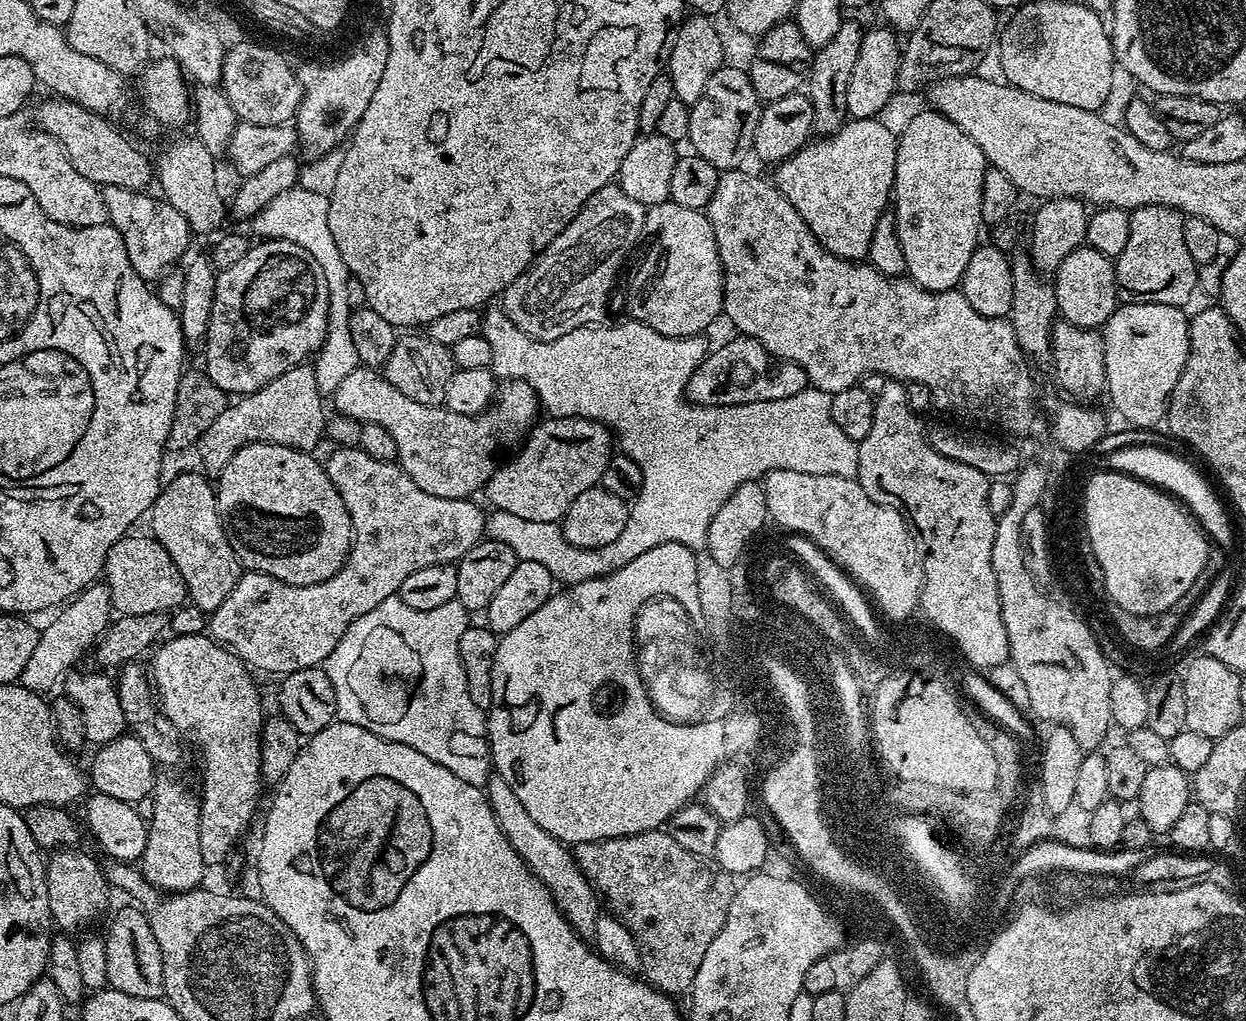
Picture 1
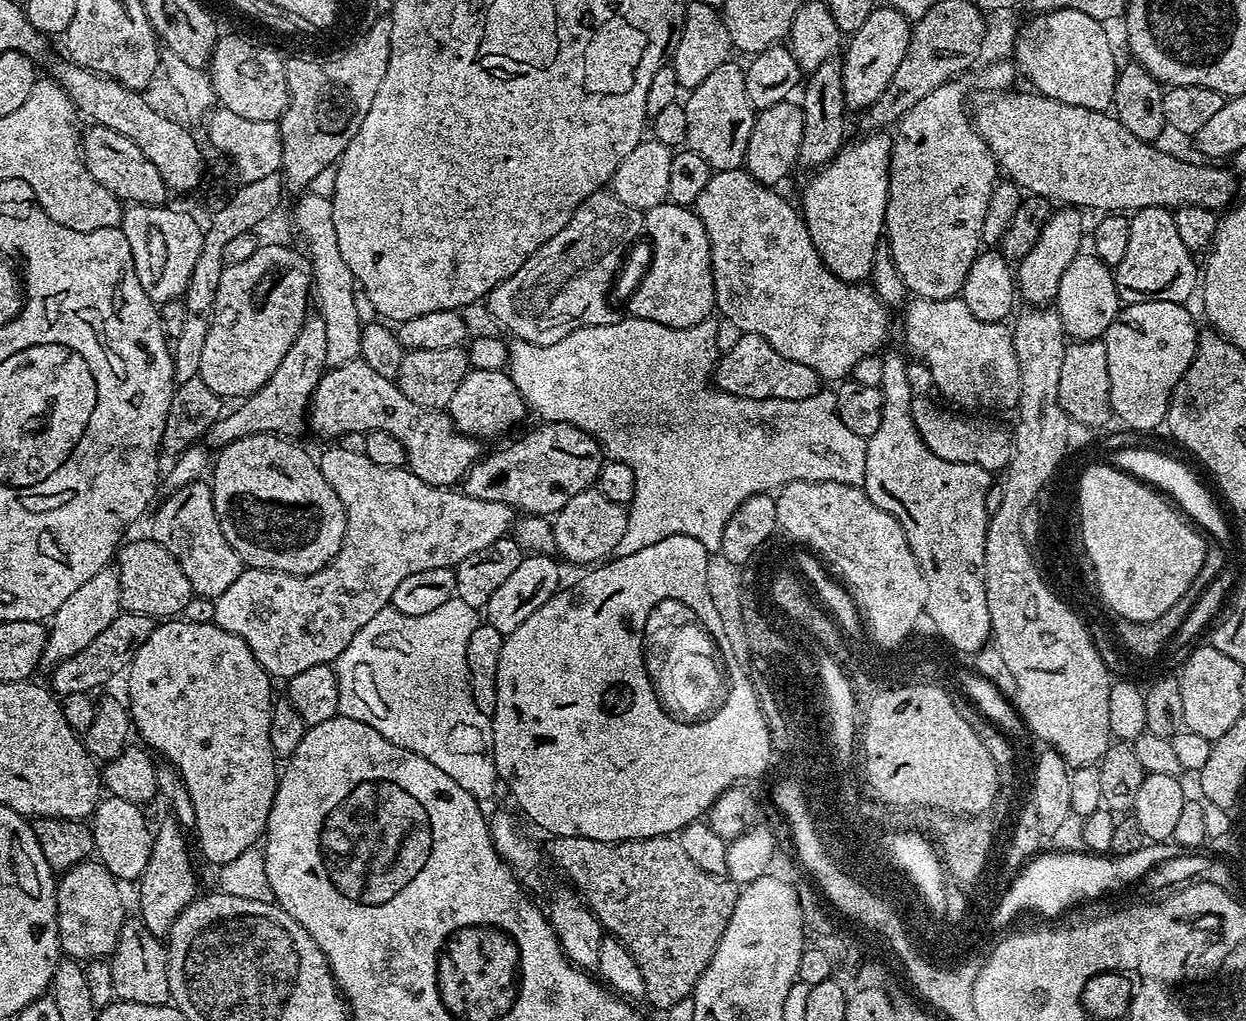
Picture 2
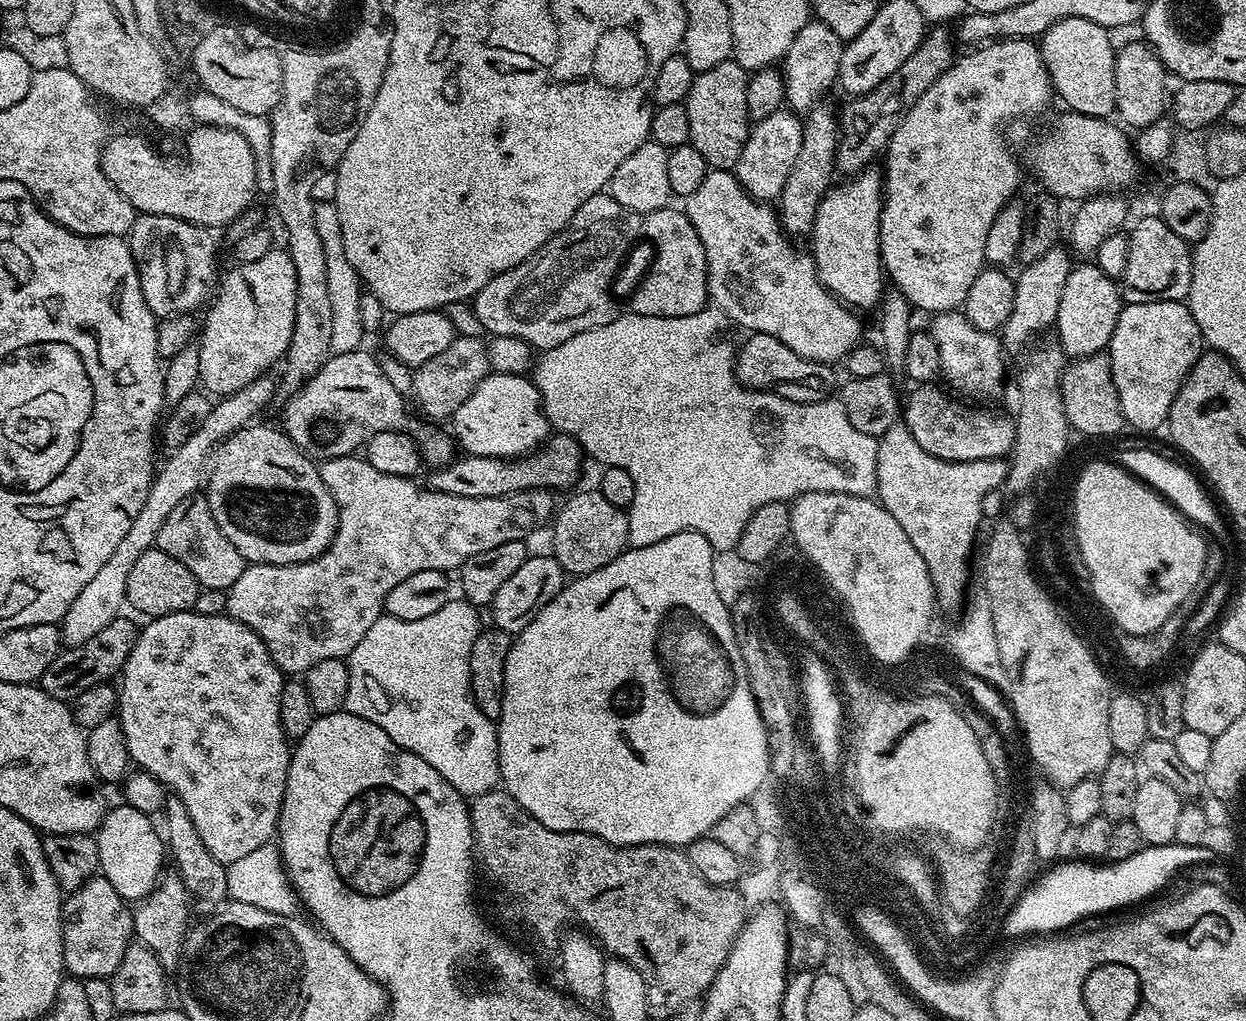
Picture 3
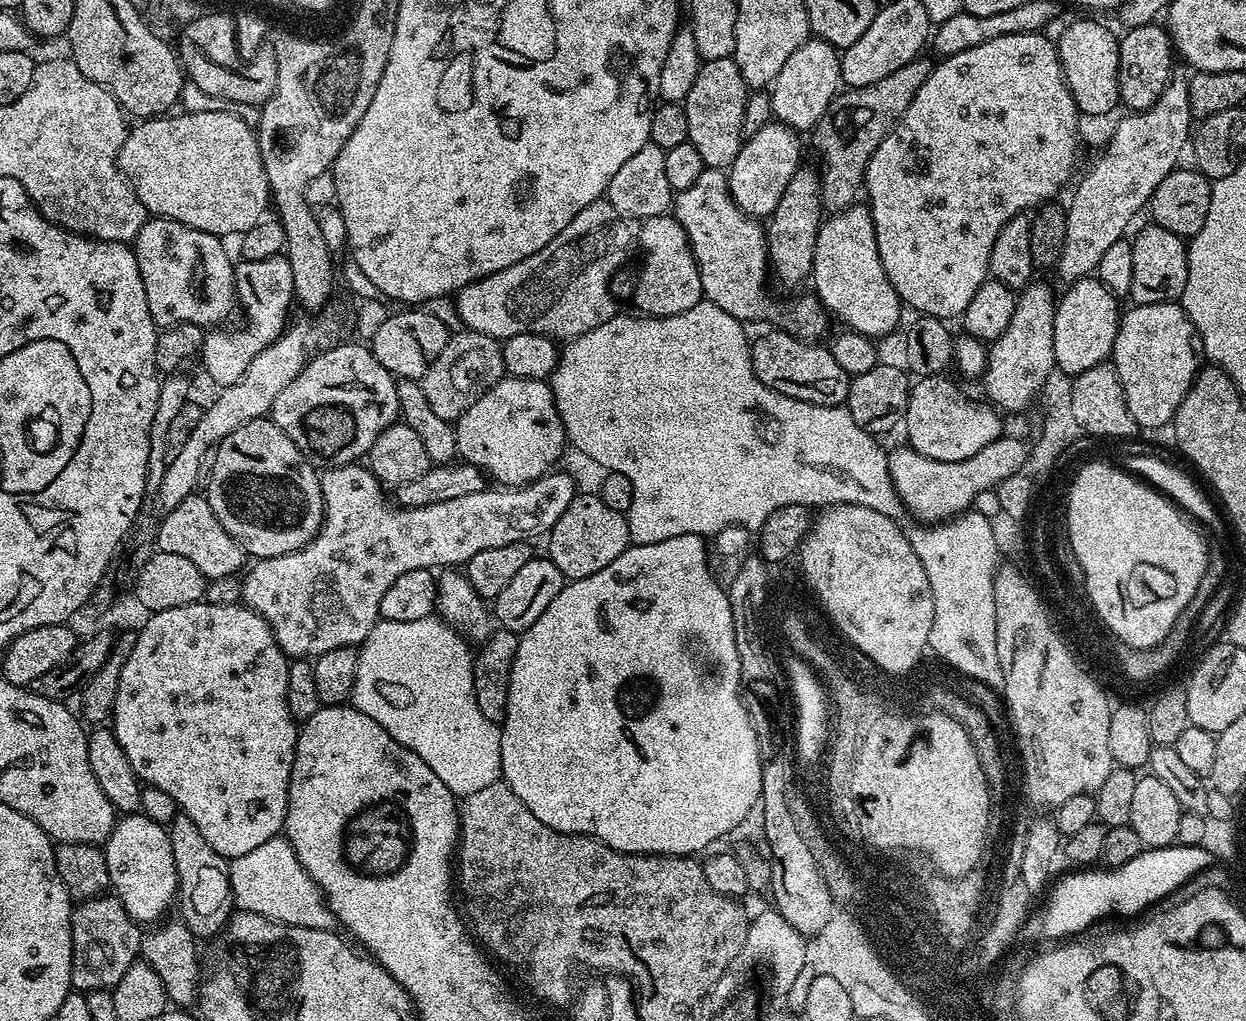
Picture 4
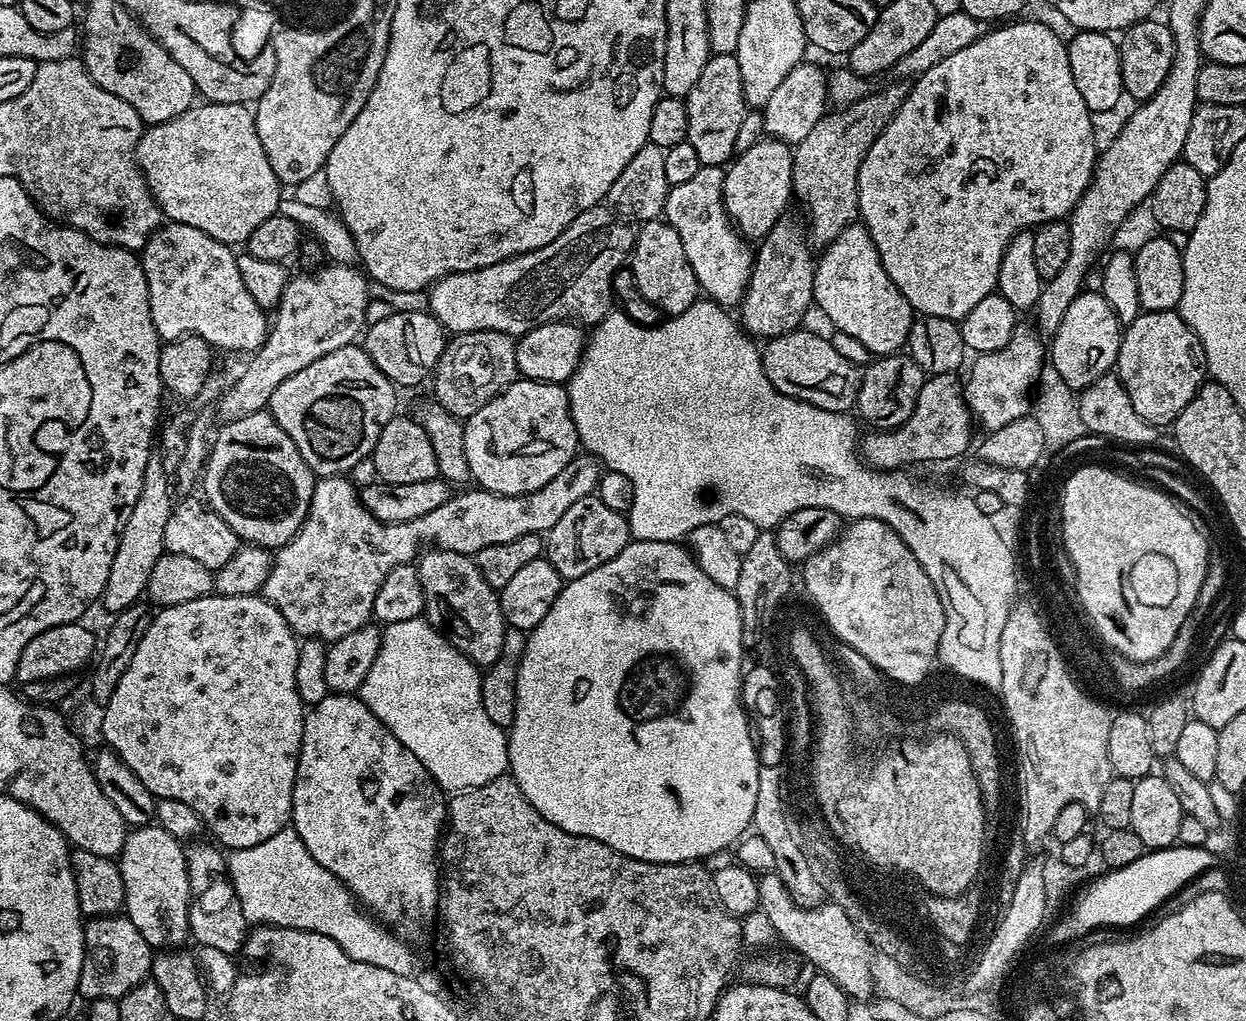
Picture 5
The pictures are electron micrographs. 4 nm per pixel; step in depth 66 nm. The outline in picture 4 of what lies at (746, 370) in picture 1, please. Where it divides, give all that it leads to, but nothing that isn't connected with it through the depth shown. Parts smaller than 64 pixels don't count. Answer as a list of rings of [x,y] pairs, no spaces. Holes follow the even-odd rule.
[[[787,330],[768,332],[753,339],[750,347],[752,369],[762,386],[786,394],[786,398],[798,398],[818,406],[843,405],[847,401],[850,377],[838,366],[831,347],[824,345],[823,348],[820,342],[805,342]]]

